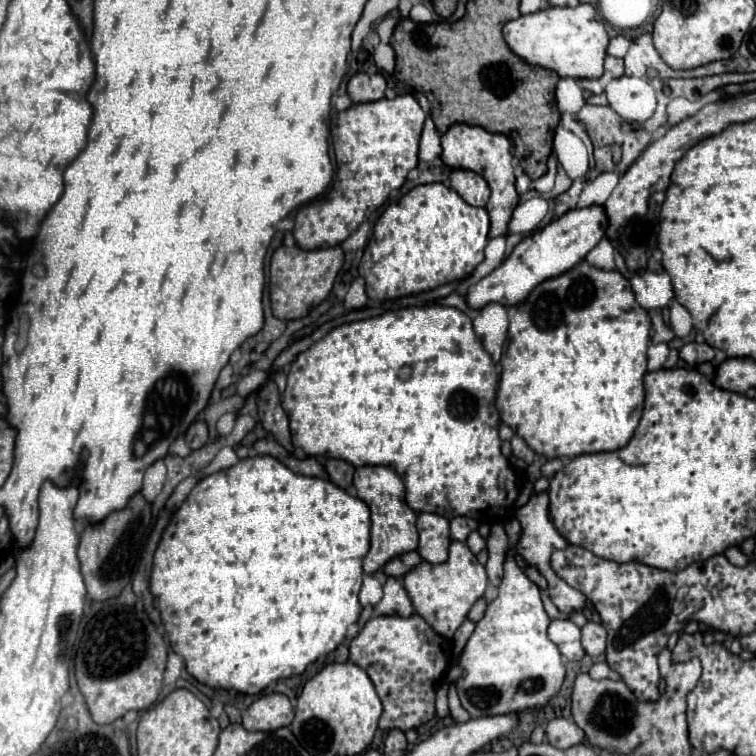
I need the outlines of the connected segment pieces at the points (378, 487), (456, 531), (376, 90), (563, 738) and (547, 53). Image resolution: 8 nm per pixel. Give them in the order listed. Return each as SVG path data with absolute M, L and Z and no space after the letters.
M362 466L354 472L354 488L360 500L370 508L370 550L364 558L364 572L372 574L380 570L390 558L404 552L416 550L418 532L416 532L416 512L408 508L404 500L404 482L388 466Z
M456 516L456 518L450 520L450 536L452 536L452 540L464 542L466 536L468 536L472 530L476 530L476 528L478 528L476 520L472 520L472 518L468 518L468 516Z
M358 72L348 82L348 96L354 104L358 102L374 102L384 98L386 80L378 72Z
M554 718L546 726L546 738L554 748L566 750L584 740L584 732L566 718Z
M590 4L576 8L546 8L528 16L520 16L504 24L504 40L516 56L528 64L554 70L562 78L596 78L602 76L602 64L608 48L608 34L602 22L596 20L596 10Z

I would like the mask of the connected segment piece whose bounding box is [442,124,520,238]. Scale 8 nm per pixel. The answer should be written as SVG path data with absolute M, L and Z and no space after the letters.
M454 124L442 136L442 148L444 148L442 160L450 168L466 168L466 170L472 170L472 172L484 176L484 180L488 182L488 186L492 190L492 196L486 204L486 210L490 214L490 238L506 236L508 222L520 200L520 196L514 188L514 166L512 166L512 154L510 154L510 140L504 134L492 134L480 126Z

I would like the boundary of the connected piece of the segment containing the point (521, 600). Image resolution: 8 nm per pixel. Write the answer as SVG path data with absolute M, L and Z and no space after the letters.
M508 552L498 596L446 672L446 682L456 686L460 704L472 718L540 708L558 694L566 670L556 644L546 636L548 624L538 586L516 566L514 552Z

